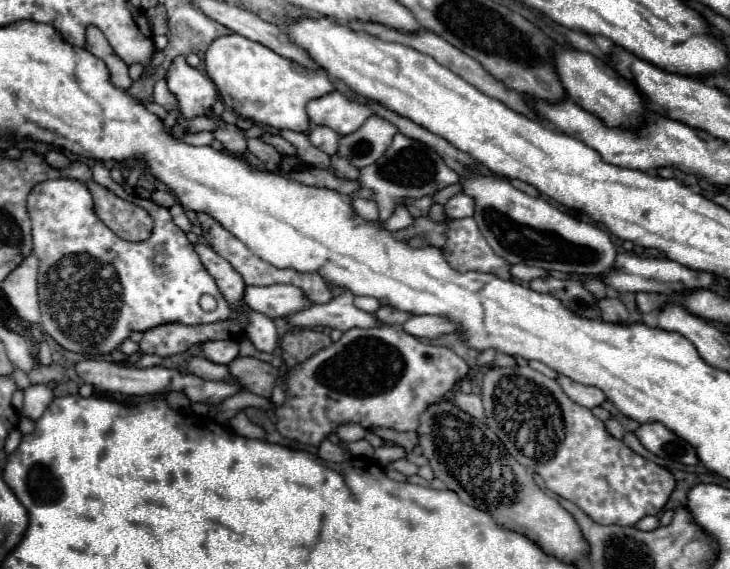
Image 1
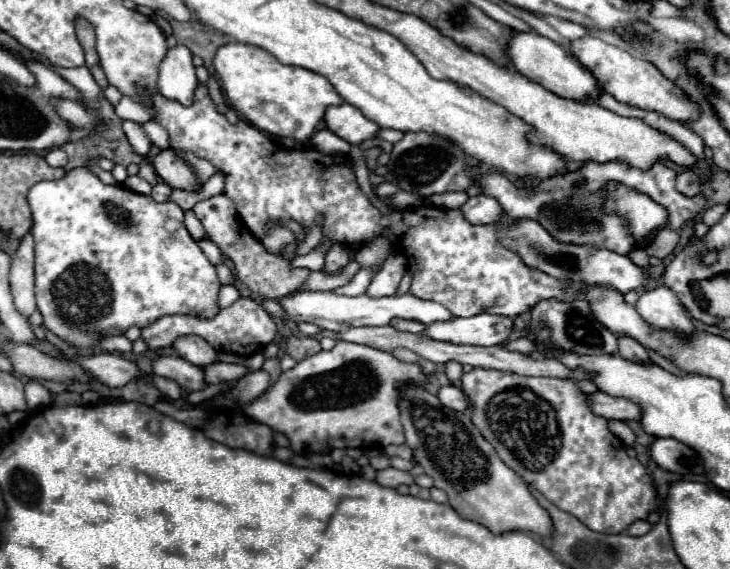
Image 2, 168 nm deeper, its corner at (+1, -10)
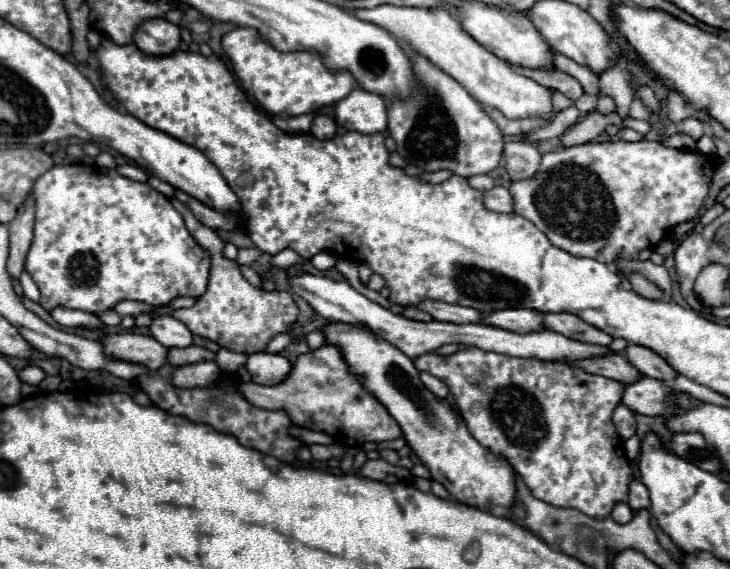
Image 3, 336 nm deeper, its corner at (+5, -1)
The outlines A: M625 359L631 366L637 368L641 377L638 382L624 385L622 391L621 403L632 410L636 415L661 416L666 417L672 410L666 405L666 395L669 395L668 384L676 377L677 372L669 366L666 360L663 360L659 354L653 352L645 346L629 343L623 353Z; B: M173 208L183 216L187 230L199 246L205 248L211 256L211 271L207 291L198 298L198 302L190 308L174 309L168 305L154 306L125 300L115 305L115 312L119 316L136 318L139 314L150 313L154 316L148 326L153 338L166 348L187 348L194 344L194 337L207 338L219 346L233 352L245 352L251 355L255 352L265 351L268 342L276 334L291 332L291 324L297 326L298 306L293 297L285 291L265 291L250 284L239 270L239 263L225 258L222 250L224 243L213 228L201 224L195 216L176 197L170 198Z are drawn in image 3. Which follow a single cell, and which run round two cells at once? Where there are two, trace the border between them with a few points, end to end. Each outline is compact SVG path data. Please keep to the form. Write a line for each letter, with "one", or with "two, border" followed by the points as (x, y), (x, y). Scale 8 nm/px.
A: two, border (641, 376), (654, 377), (667, 384)
B: two, border (154, 317), (156, 315), (174, 317), (194, 336)

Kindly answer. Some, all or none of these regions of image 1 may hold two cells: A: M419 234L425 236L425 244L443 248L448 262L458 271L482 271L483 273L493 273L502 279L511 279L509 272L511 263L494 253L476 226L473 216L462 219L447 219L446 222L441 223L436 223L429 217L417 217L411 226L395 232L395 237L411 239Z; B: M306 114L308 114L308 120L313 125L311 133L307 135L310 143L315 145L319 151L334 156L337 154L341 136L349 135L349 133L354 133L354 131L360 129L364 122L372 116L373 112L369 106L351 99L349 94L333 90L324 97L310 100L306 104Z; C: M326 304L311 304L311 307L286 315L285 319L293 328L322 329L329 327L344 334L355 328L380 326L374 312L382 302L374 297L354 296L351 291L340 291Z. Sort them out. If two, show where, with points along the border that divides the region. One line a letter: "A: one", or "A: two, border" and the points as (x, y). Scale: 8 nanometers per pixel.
A: two, border (447, 221), (446, 241), (443, 247)
B: two, border (313, 126), (329, 126), (340, 136)
C: two, border (355, 296), (353, 302), (359, 308), (372, 314)

